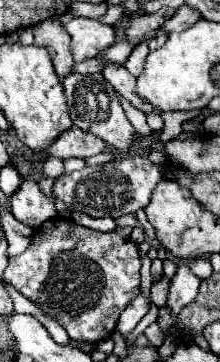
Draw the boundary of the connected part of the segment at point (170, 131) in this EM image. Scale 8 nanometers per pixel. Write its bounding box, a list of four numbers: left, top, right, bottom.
[158,109,201,144]

